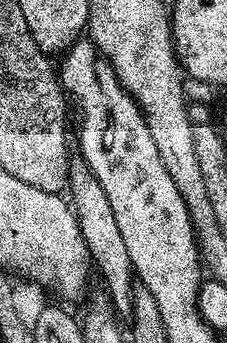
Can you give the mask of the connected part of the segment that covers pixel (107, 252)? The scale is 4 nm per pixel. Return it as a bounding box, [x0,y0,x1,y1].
[68,158,134,314]

